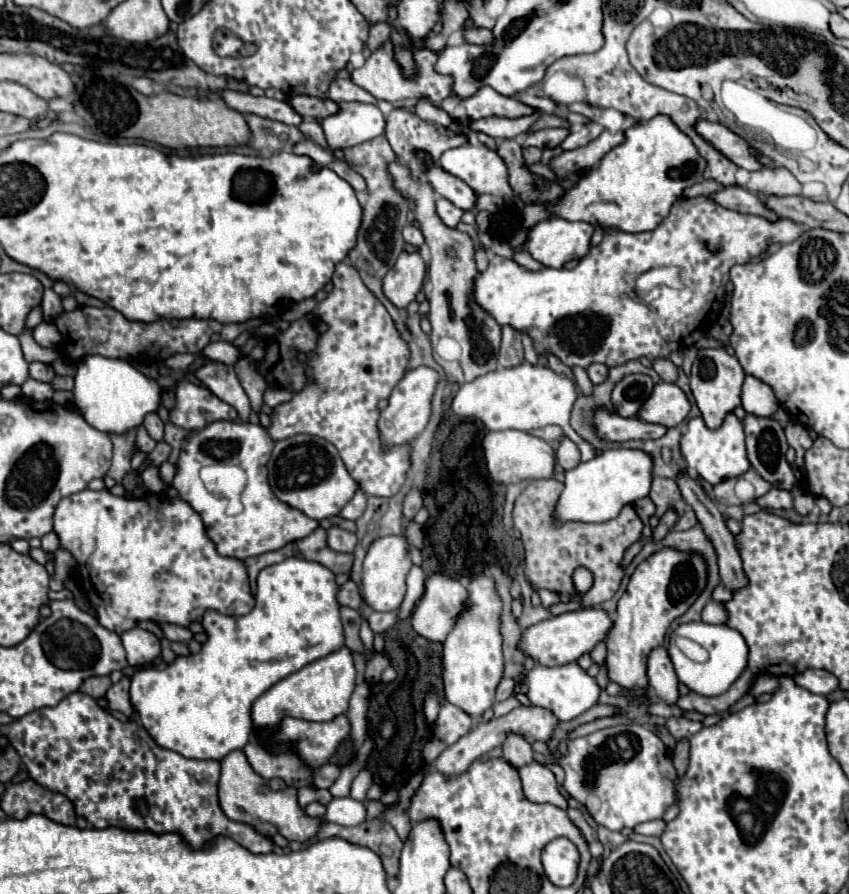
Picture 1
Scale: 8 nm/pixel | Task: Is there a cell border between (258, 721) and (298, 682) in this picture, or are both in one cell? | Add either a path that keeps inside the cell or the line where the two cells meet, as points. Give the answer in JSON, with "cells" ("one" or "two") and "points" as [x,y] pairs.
{"cells":"one","points":[[275,698]]}

